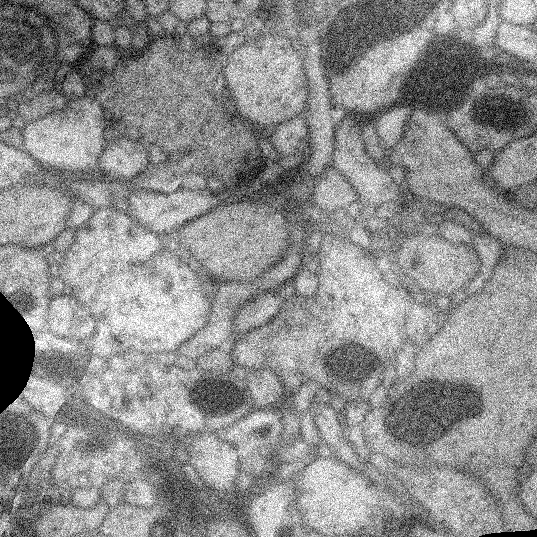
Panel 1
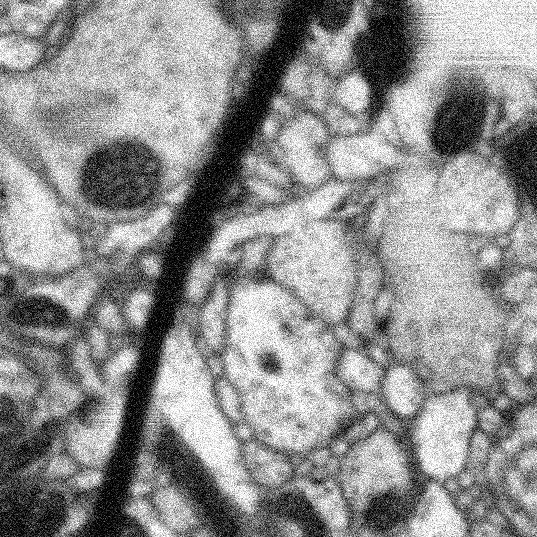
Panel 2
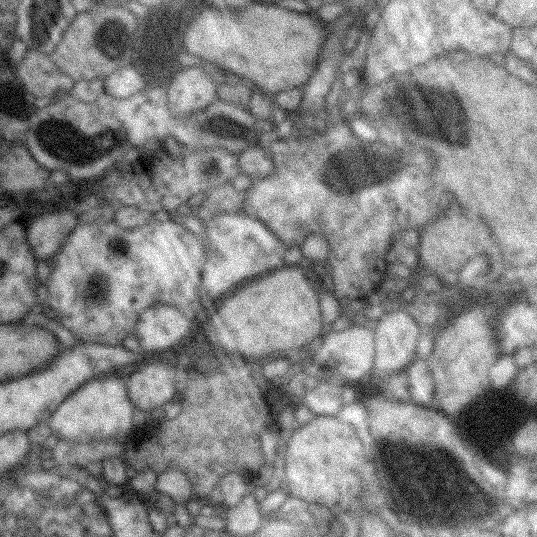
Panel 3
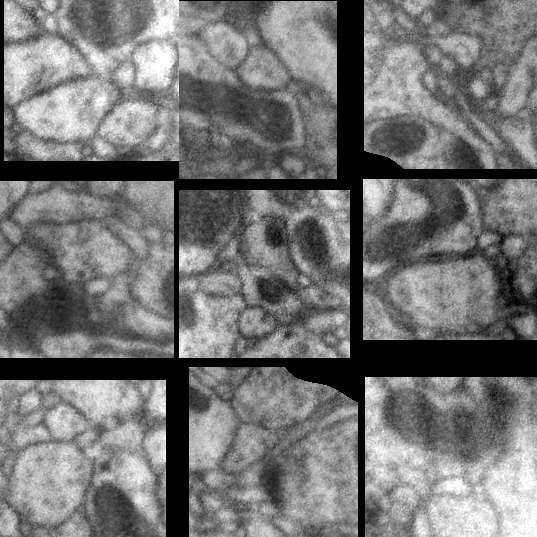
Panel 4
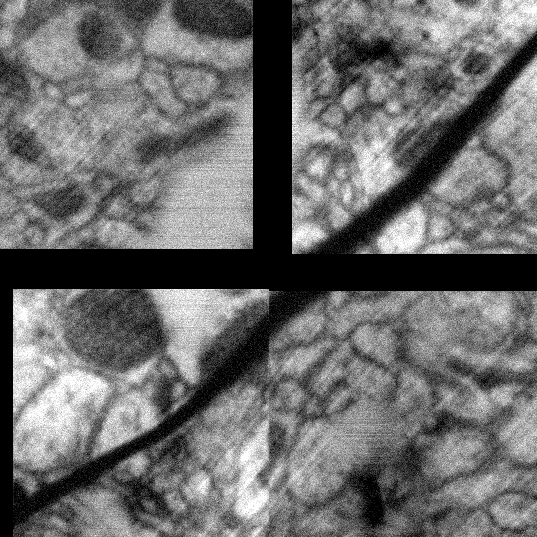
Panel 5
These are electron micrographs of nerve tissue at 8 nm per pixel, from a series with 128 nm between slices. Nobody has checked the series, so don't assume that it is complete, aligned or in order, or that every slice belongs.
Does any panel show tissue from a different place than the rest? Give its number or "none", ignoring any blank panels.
none

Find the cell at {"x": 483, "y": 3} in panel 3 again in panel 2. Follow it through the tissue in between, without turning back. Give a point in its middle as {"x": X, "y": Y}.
{"x": 14, "y": 51}

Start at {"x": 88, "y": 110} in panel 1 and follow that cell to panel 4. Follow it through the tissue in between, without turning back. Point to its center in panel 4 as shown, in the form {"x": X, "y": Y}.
{"x": 72, "y": 112}

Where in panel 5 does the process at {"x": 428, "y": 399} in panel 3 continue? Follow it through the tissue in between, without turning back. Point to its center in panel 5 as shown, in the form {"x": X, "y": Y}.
{"x": 382, "y": 343}

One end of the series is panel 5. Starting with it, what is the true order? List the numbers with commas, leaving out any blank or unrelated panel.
5, 4, 3, 1, 2

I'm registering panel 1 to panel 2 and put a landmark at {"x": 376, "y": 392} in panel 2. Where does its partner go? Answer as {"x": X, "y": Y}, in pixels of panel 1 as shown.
{"x": 116, "y": 181}

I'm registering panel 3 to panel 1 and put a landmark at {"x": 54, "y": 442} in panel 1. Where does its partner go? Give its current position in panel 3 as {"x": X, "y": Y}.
{"x": 34, "y": 162}

